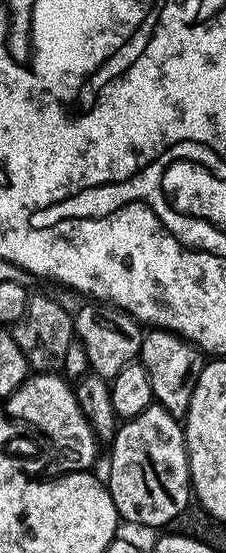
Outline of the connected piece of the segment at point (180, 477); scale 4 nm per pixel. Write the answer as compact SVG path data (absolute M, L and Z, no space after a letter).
M153 402L139 417L131 417L118 426L108 451L107 486L124 522L165 529L172 519L184 513L189 499L191 503L191 484L182 420L171 417L167 409Z

